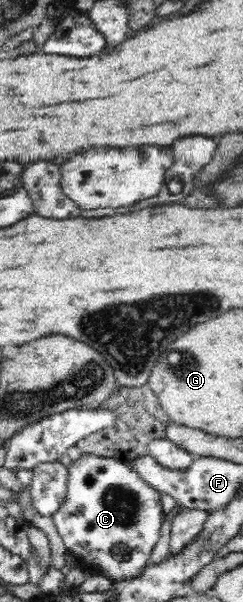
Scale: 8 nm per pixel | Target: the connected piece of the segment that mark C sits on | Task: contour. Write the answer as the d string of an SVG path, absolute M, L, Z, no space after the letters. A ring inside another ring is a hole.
M94 454L80 455L66 467L66 472L62 500L50 515L65 546L82 555L82 559L86 559L88 563L102 567L102 571L110 573L110 577L131 577L143 571L148 553L159 539L163 523L168 517L162 506L163 493L146 481L134 464L115 458ZM77 506L84 507L82 514L75 510Z

